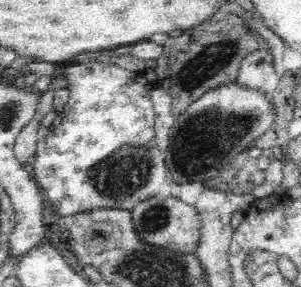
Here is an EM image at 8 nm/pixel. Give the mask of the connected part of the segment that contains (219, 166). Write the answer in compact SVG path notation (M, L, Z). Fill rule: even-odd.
M239 81L221 83L194 100L173 123L165 164L178 185L214 178L241 152L252 148L253 140L265 134L277 118L271 94Z

